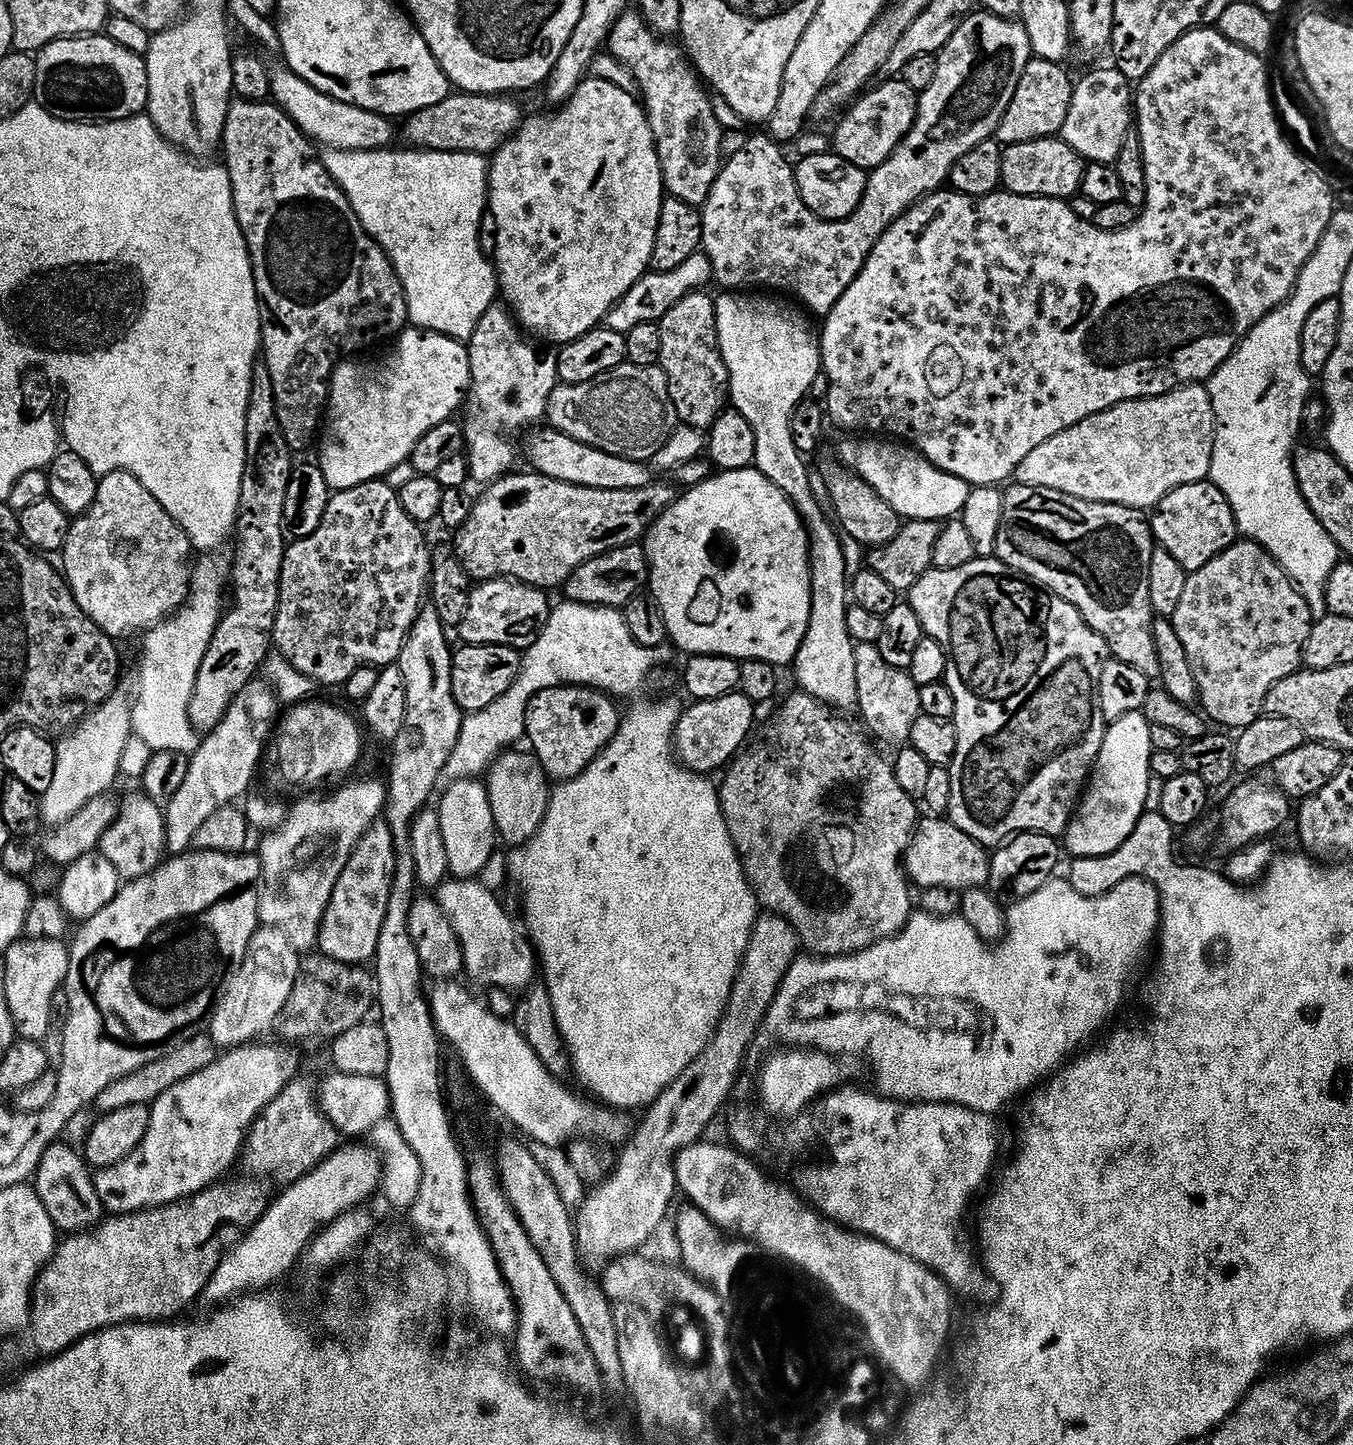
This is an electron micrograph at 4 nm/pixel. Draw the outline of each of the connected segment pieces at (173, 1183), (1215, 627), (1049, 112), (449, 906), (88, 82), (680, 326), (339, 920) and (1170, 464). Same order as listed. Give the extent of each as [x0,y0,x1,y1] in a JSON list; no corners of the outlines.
[[95,1042,297,1214],[1170,542,1312,720],[994,58,1074,146],[438,878,538,990],[36,34,148,120],[658,290,729,430],[319,860,394,965],[1014,382,1216,510]]

